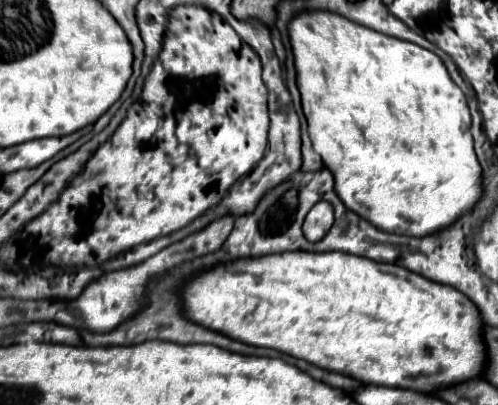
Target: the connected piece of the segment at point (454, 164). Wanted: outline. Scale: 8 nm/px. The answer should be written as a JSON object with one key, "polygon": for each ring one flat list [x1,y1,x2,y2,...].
{"polygon":[[304,10,304,12,294,14,292,20,288,22,288,38,290,38,290,46,292,46,292,54,294,54,296,86,300,90,302,112,304,112,304,118,308,124,308,136,312,140,312,148,320,154,324,166,332,172,334,182,336,182,334,190,342,198,342,202,348,210,366,218,368,222,372,222,374,226,378,226,384,232,420,238,426,234,434,234,444,226,450,226,452,222,458,220,460,214,470,212,474,208,474,204,478,202,480,192,482,192,482,184,480,184,482,168,474,154,474,142,468,132,470,112,466,106,464,92,450,80,446,66,442,64,442,60,436,54,428,52,426,48,422,48,418,44,410,44,406,40,398,40,398,38,386,36,382,32,364,28,364,26,360,26,336,12,328,12,328,10]]}

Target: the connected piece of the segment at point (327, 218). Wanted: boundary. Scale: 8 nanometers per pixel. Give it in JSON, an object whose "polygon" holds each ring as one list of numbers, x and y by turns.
{"polygon":[[318,202,306,214,306,220,304,220,304,226,302,226,304,236,310,242,316,242,330,230,332,222,334,222,334,210,332,210,330,202]]}

